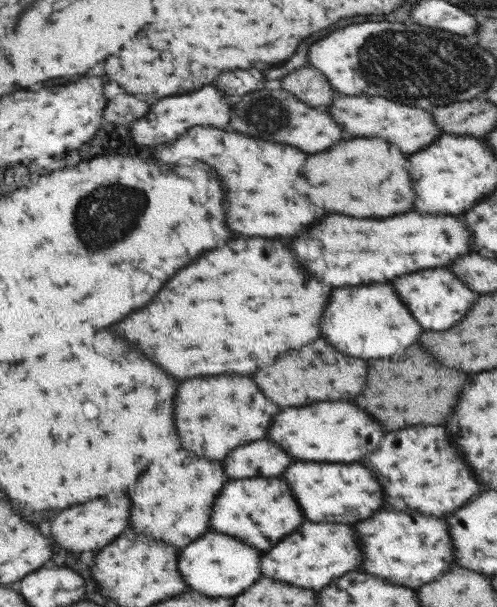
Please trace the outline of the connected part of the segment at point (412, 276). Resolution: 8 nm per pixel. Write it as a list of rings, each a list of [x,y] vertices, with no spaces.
[[[428,268],[408,273],[400,279],[394,279],[392,285],[400,293],[402,301],[410,307],[410,311],[418,319],[418,323],[424,329],[432,329],[432,331],[446,331],[446,329],[454,327],[460,319],[464,319],[464,315],[476,303],[478,296],[448,268]]]

